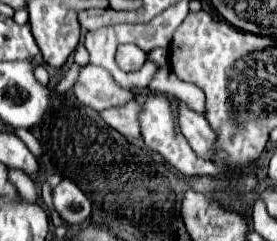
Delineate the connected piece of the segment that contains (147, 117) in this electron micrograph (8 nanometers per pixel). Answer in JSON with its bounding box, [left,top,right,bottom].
[140,94,220,176]

